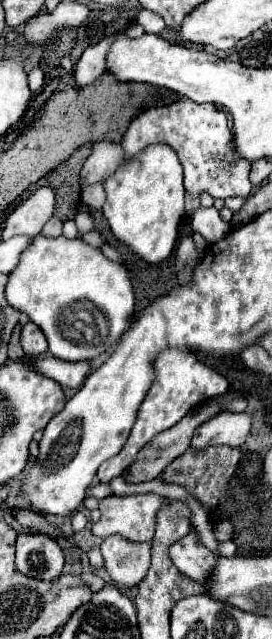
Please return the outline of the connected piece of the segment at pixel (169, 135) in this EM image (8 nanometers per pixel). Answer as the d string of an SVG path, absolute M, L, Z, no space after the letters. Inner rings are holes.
M178 99L172 105L154 107L138 115L126 135L124 135L124 159L134 157L138 151L142 151L150 143L166 143L170 145L184 167L184 187L186 191L200 195L202 191L208 191L212 197L248 197L252 191L252 185L248 181L248 169L250 161L238 157L232 149L232 133L228 129L228 119L222 109L214 105L198 105L190 99Z

